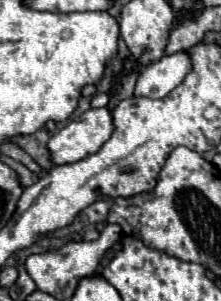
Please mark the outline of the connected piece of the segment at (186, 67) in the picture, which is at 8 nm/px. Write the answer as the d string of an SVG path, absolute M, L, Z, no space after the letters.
M176 52L174 56L164 56L148 64L140 72L134 96L164 98L186 78L188 72L190 72L190 58L184 52Z

